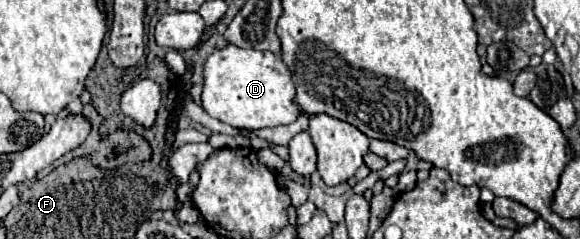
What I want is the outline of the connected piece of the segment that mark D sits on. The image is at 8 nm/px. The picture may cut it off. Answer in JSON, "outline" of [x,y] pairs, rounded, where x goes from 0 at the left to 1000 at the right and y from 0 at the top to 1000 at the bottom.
{"outline":[[[390,188],[369,213],[352,272],[352,364],[348,364],[348,448],[352,464],[400,531],[441,548],[455,531],[479,531],[503,515],[517,456],[507,439],[507,347],[490,255],[466,213],[414,205],[407,188]]]}

